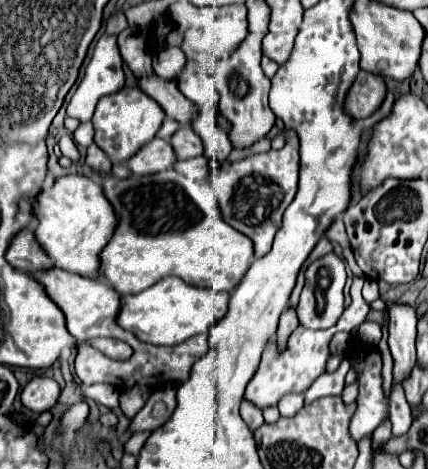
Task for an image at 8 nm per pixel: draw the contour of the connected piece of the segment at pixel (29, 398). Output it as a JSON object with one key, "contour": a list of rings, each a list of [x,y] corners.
{"contour":[[[35,377],[25,385],[25,389],[21,393],[21,401],[29,411],[43,413],[57,403],[59,393],[61,393],[61,389],[53,379]]]}

